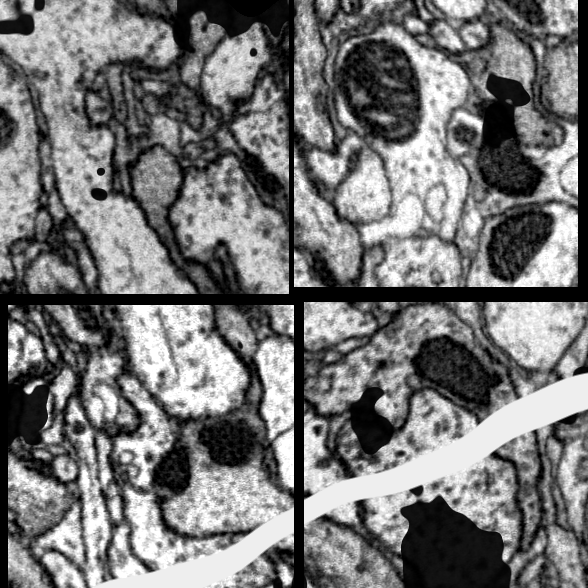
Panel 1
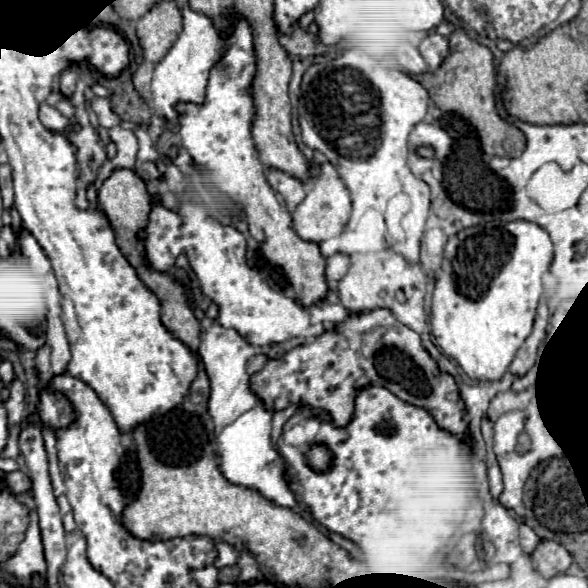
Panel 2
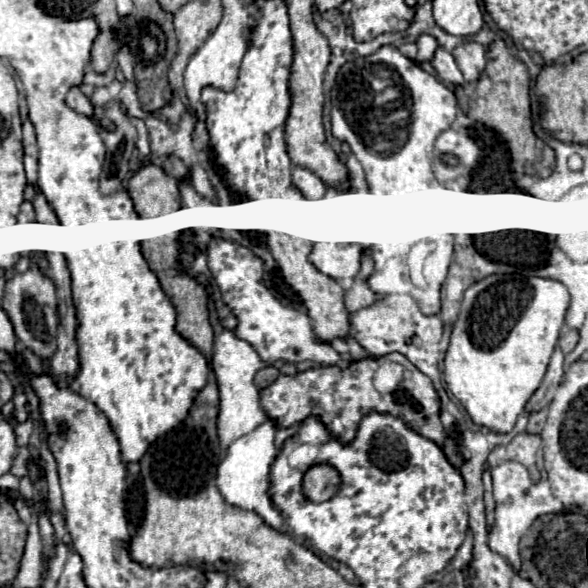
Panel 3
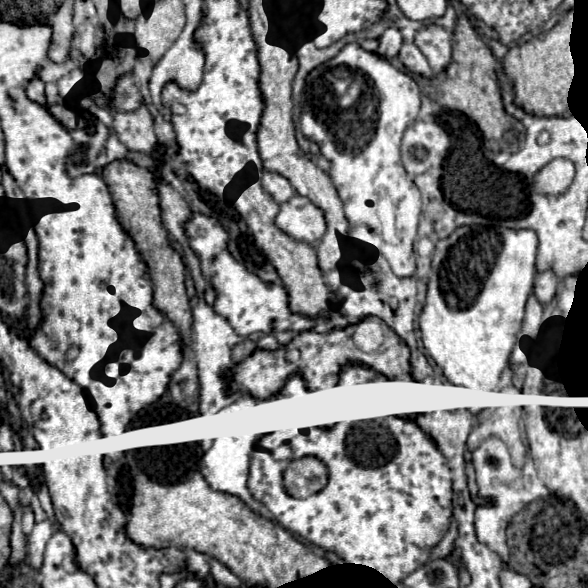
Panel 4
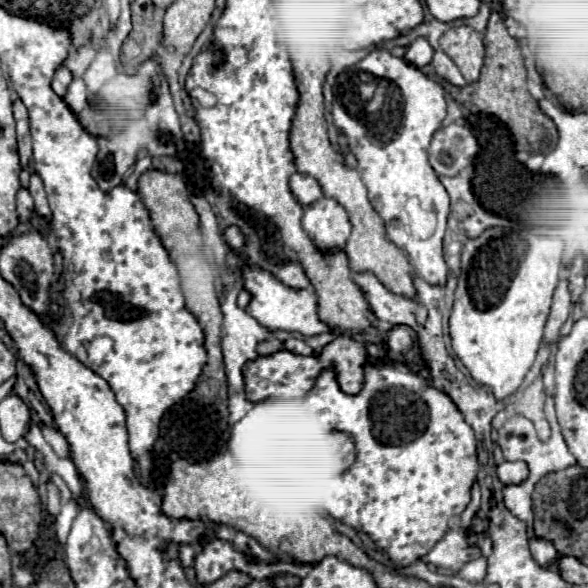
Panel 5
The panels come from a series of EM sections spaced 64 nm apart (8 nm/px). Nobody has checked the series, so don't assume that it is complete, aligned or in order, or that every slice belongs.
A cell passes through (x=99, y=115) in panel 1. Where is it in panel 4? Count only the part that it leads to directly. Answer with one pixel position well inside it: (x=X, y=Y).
(x=36, y=87)

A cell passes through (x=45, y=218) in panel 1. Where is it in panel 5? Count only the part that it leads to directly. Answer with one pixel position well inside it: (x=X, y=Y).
(x=25, y=204)

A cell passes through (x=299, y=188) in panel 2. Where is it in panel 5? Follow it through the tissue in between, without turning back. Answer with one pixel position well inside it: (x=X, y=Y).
(x=306, y=190)

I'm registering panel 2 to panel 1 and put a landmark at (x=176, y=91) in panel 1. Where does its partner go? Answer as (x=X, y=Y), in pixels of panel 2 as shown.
(x=131, y=100)

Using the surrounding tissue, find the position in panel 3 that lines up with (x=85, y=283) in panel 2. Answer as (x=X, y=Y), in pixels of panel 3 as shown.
(x=103, y=294)

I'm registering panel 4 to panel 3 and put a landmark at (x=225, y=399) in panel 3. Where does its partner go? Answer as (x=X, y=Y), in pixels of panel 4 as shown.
(x=204, y=378)

